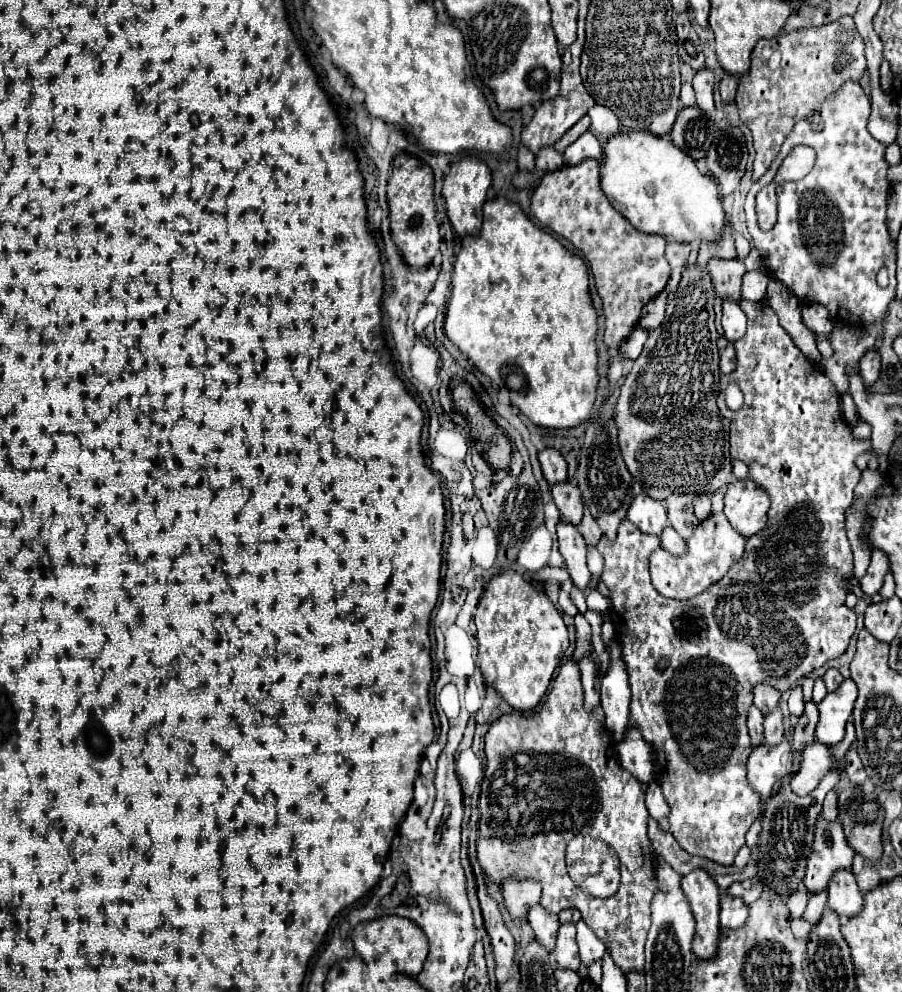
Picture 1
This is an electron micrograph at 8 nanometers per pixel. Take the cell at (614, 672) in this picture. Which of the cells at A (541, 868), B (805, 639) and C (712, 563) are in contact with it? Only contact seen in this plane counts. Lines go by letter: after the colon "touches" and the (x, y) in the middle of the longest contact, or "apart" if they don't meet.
A: touches (604, 724)
B: touches (627, 675)
C: apart

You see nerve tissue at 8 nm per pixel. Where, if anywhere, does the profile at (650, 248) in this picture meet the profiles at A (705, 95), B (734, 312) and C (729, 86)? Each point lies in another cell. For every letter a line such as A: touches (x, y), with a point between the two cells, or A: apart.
A: apart
B: apart
C: apart

